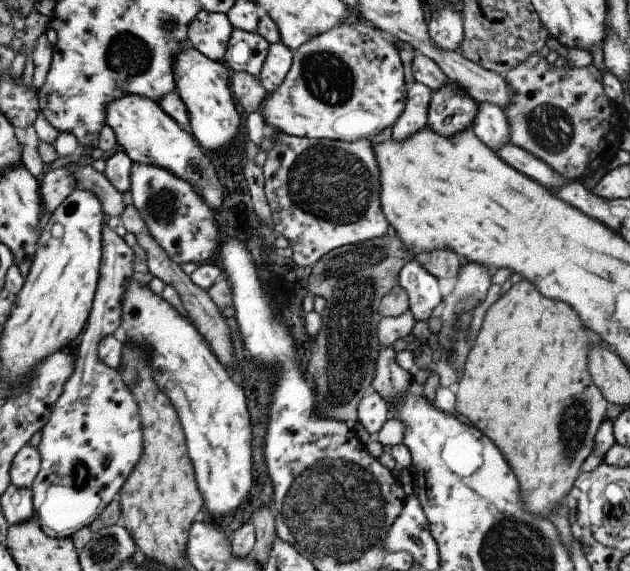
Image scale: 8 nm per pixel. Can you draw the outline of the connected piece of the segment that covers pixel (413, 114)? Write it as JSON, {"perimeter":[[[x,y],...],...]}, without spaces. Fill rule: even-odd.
{"perimeter":[[[415,81],[409,85],[403,112],[392,126],[394,139],[406,139],[421,127],[428,125],[428,106],[433,93],[422,82]]]}

